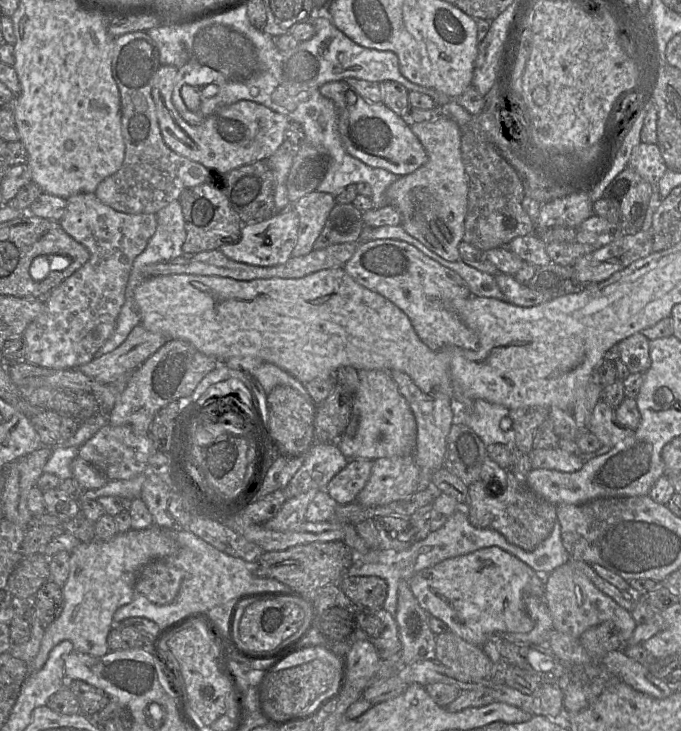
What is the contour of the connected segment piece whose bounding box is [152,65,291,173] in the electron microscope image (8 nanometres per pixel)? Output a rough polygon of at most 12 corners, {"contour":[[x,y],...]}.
{"contour":[[178,69],[152,99],[165,144],[220,173],[267,160],[290,119],[248,100],[190,125],[172,103]]}

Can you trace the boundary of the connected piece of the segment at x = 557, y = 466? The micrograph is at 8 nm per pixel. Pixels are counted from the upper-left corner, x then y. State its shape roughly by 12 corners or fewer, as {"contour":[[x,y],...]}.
{"contour":[[561,448],[533,449],[532,469],[566,473],[585,464]]}

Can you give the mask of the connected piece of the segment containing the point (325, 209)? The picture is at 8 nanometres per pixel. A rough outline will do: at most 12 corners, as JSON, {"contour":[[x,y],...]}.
{"contour":[[316,190],[291,204],[299,215],[292,257],[314,250],[335,204]]}

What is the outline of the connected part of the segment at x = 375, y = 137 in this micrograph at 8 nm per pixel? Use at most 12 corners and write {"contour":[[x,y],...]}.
{"contour":[[345,81],[335,104],[354,158],[399,177],[428,161],[411,127]]}

